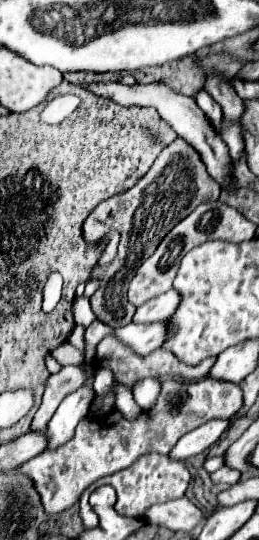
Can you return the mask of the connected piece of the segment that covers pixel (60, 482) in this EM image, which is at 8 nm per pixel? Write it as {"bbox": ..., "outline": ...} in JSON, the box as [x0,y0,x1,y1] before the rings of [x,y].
{"bbox":[18,378,242,514],"outline":[[[166,378],[162,382],[162,392],[158,396],[158,402],[152,410],[148,412],[142,412],[140,418],[136,422],[126,422],[120,412],[110,412],[104,416],[104,424],[100,420],[82,420],[82,424],[78,424],[76,428],[76,434],[70,442],[66,442],[62,448],[56,448],[54,452],[42,452],[38,456],[34,456],[32,460],[24,462],[20,468],[18,468],[18,474],[24,474],[32,480],[36,492],[40,494],[42,506],[47,514],[58,514],[68,508],[72,508],[82,492],[92,484],[96,482],[98,478],[102,476],[108,476],[108,474],[114,474],[118,470],[124,470],[128,466],[132,466],[140,456],[144,454],[168,454],[174,444],[190,430],[198,428],[200,424],[206,424],[208,420],[214,420],[214,418],[222,418],[222,420],[228,420],[242,404],[242,388],[236,386],[236,384],[230,384],[230,382],[220,382],[220,380],[200,380],[200,382],[176,382],[176,380],[170,380]]]}

